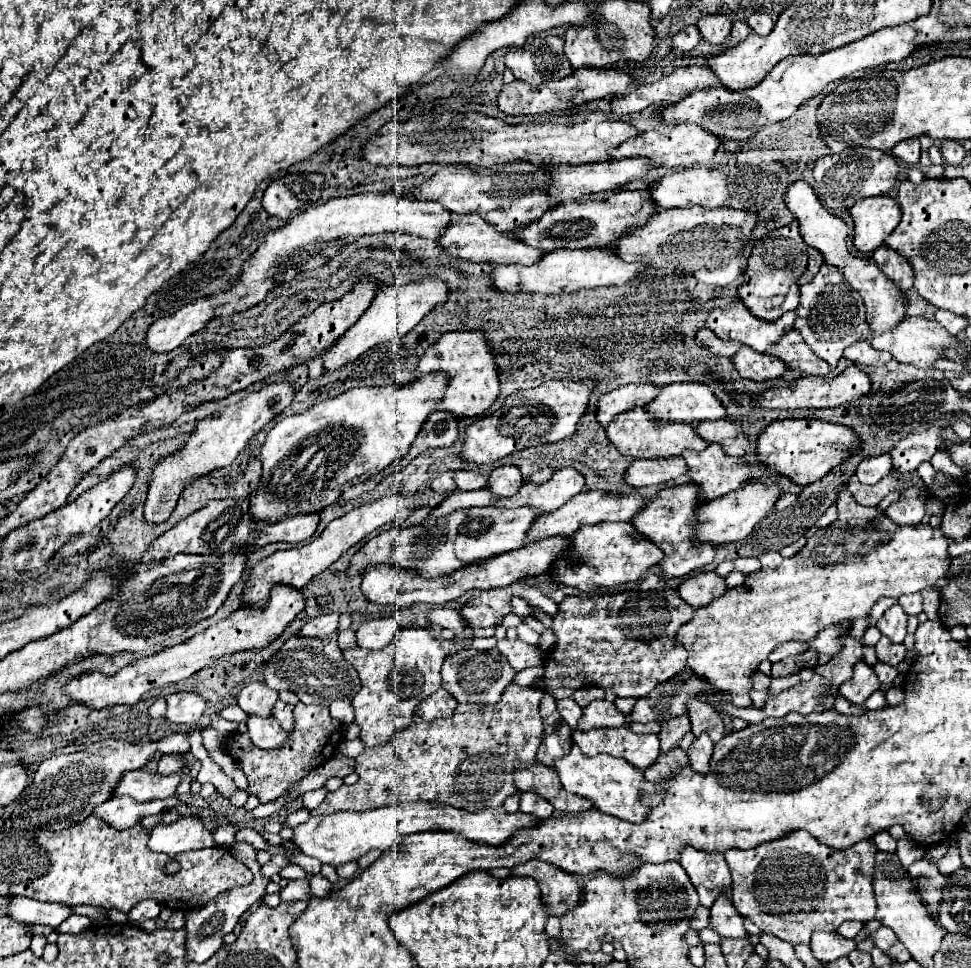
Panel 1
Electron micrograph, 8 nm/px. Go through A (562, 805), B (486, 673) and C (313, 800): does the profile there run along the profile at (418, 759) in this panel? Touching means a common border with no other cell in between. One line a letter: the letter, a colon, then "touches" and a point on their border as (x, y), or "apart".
A: touches (514, 770)
B: touches (487, 703)
C: touches (321, 801)

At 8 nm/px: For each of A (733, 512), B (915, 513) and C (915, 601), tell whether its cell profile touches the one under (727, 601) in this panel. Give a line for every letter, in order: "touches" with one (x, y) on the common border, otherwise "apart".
A: apart
B: touches (899, 523)
C: touches (909, 594)

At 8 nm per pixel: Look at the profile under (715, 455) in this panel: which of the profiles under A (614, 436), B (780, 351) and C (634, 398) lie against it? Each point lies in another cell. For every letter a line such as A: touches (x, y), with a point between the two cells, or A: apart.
A: touches (695, 450)
B: apart
C: apart

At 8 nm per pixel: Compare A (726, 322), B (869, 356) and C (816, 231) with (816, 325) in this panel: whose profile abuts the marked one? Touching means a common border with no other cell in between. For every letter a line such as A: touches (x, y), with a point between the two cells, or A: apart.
A: touches (794, 320)
B: touches (852, 344)
C: touches (855, 290)

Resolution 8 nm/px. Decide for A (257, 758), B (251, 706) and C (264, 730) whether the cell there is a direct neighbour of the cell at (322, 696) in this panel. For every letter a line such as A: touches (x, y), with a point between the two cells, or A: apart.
A: touches (326, 707)
B: touches (269, 687)
C: apart

